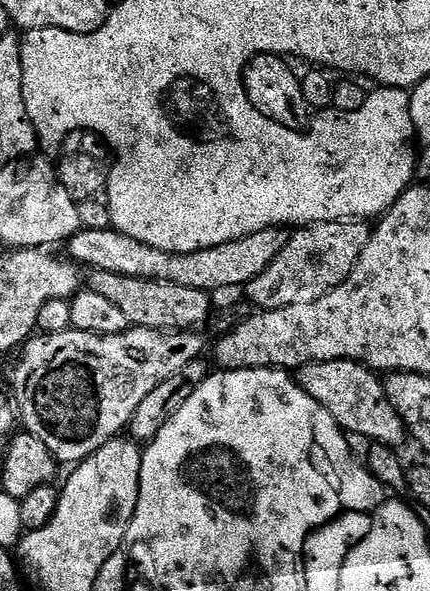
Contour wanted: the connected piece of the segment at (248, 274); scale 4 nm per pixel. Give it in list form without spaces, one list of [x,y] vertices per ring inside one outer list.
[[[273,227],[252,233],[249,237],[231,240],[227,244],[215,244],[215,248],[203,248],[199,252],[172,254],[159,248],[151,248],[139,240],[131,240],[115,229],[78,230],[67,243],[68,257],[80,267],[89,266],[90,271],[115,272],[119,276],[150,278],[171,284],[183,284],[183,288],[199,288],[206,292],[229,290],[232,286],[247,286],[267,265],[275,260],[286,246],[290,231],[284,227]]]

